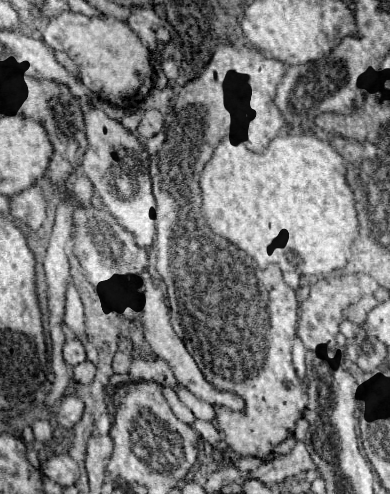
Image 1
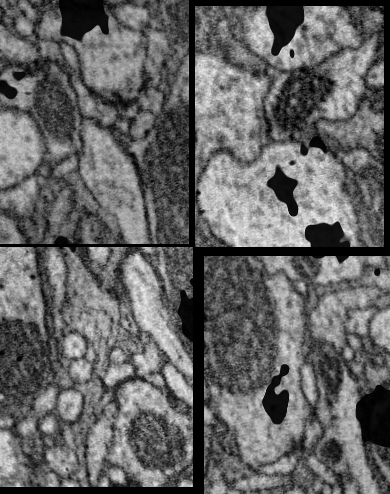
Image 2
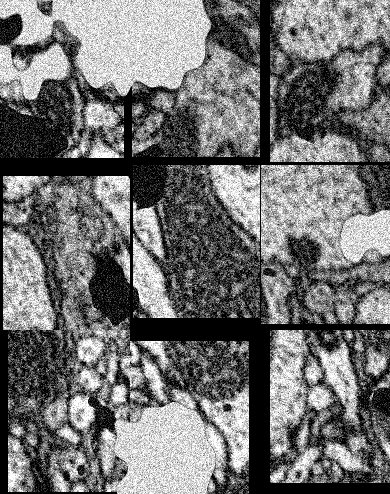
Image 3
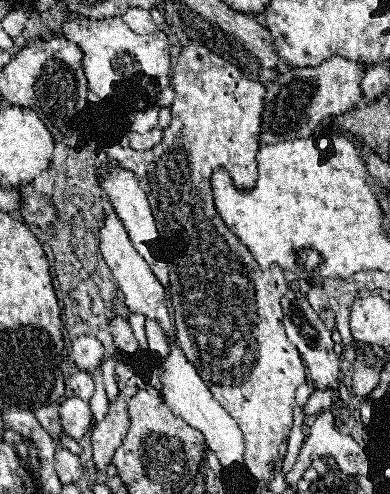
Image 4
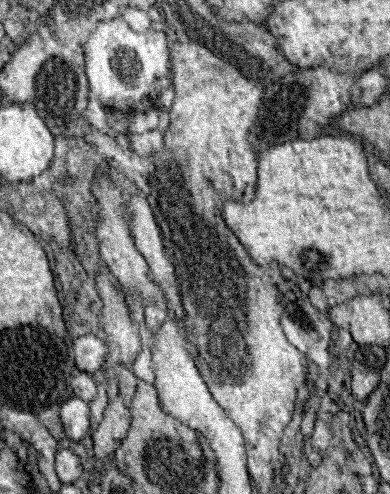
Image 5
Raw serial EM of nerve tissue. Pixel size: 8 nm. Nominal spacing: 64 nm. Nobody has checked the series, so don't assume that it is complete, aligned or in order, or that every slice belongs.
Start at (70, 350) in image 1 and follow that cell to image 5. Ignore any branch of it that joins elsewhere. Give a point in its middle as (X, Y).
(91, 351)

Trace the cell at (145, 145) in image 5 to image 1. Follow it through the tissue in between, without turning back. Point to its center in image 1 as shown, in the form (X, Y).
(152, 123)

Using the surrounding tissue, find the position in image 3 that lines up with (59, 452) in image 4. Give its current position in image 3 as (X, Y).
(67, 449)

